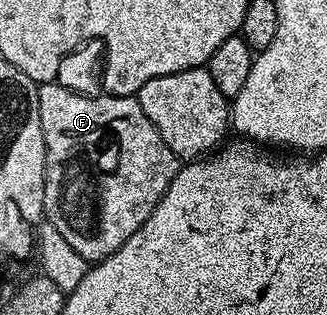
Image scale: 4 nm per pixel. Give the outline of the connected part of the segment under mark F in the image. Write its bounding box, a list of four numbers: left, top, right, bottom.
[38,80,180,264]

